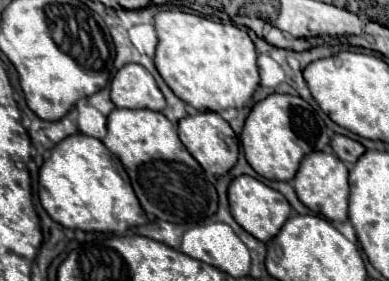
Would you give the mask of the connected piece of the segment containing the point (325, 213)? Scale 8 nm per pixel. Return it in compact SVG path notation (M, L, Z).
M313 151L311 155L303 157L303 163L299 165L299 171L293 177L293 189L297 191L297 197L317 215L329 219L329 221L345 221L347 219L347 201L349 201L349 173L345 163L333 155L323 151Z

